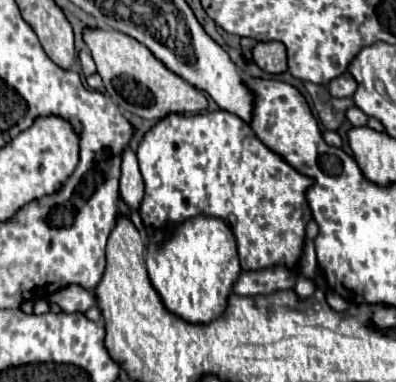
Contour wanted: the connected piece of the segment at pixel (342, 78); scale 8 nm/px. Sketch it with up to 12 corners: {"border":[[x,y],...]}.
{"border":[[350,72],[340,74],[328,86],[334,98],[356,92],[356,80]]}

